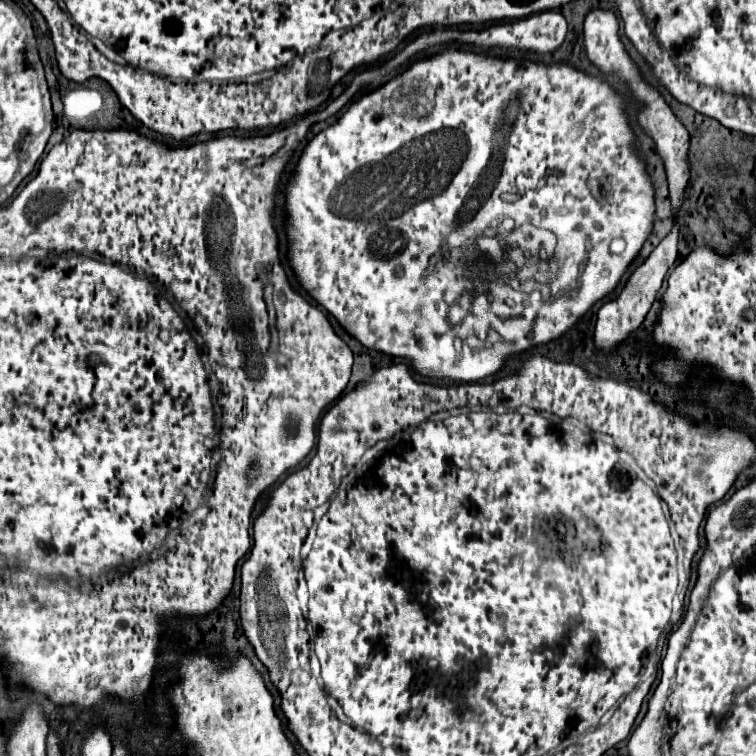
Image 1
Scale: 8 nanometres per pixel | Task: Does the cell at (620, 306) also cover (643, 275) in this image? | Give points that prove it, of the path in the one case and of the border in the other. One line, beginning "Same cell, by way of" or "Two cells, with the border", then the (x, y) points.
Same cell, by way of (630, 294)

